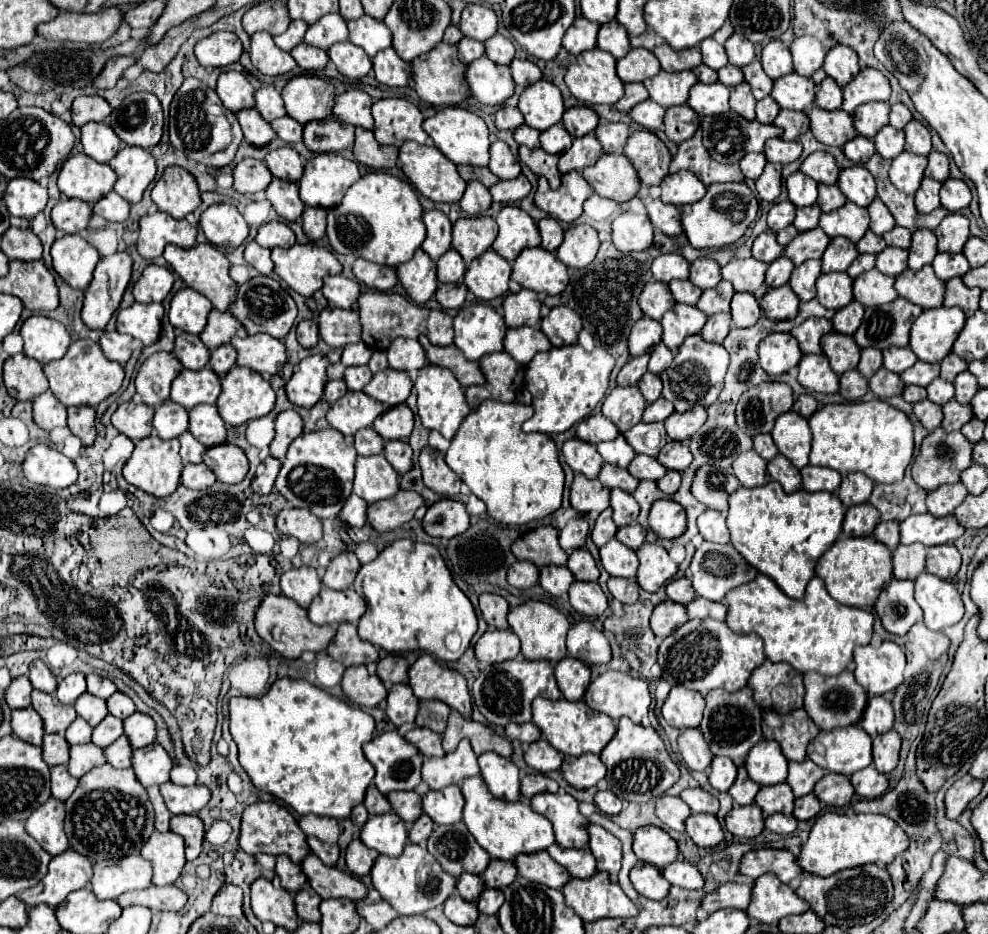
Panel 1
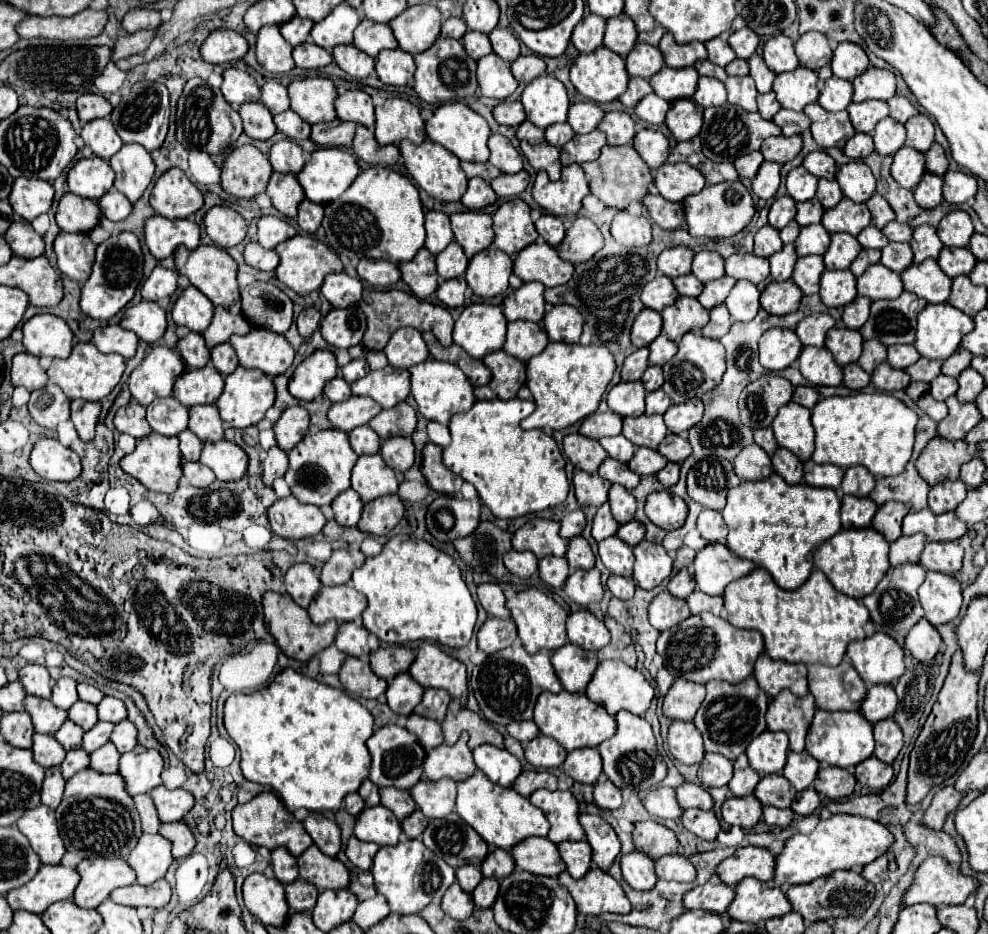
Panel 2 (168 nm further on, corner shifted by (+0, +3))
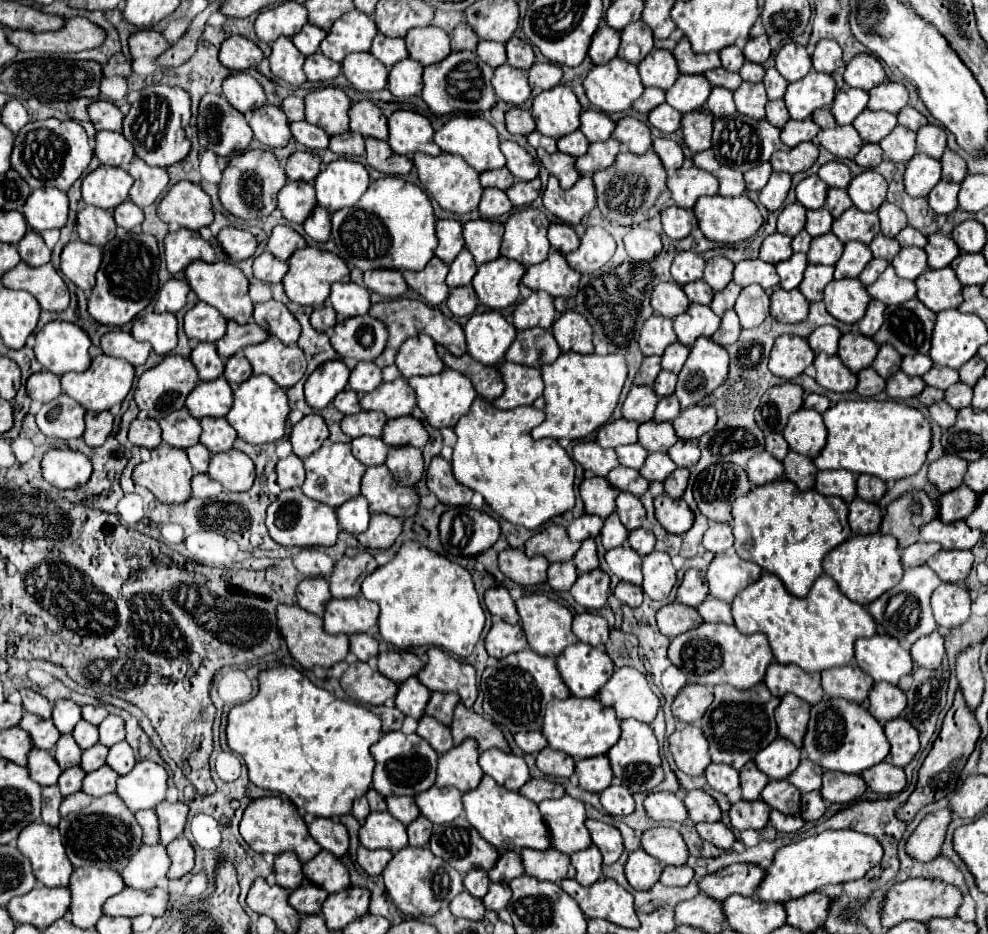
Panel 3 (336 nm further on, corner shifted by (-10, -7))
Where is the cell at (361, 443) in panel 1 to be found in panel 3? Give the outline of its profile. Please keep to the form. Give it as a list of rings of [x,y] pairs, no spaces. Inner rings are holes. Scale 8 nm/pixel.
[[[358,436],[352,442],[352,452],[354,456],[364,464],[364,466],[376,466],[376,464],[384,464],[386,456],[388,456],[388,446],[380,440],[380,438],[372,438],[372,436]]]

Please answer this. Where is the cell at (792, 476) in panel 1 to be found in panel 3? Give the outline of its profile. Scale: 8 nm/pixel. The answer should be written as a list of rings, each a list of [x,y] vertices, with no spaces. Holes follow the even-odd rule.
[[[788,452],[788,456],[784,458],[784,476],[794,482],[800,490],[810,490],[814,488],[814,480],[816,480],[818,468],[814,466],[812,458],[802,456],[798,452]]]

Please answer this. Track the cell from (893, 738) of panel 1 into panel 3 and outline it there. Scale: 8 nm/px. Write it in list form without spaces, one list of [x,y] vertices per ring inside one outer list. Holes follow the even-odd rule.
[[[896,718],[884,724],[888,742],[892,746],[890,754],[886,756],[886,762],[904,768],[906,764],[912,762],[912,758],[920,750],[920,740],[918,740],[918,730],[906,720],[906,718]]]

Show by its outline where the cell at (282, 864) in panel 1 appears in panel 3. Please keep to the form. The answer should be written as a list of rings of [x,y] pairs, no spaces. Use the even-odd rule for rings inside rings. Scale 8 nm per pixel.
[[[282,852],[274,860],[274,874],[276,874],[276,884],[294,890],[298,884],[302,884],[304,874],[302,874],[302,862],[294,852]]]

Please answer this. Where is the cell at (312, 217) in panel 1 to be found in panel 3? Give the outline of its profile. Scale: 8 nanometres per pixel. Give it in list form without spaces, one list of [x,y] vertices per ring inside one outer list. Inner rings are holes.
[[[316,206],[304,222],[304,232],[316,242],[326,242],[330,236],[330,212],[326,212],[326,208]]]

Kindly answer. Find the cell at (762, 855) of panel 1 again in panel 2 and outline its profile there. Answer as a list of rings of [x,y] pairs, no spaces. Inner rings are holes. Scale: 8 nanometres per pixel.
[[[746,846],[738,848],[736,854],[732,854],[720,864],[718,876],[722,878],[722,882],[736,886],[740,880],[748,876],[768,882],[774,878],[774,870],[776,870],[776,854],[772,854],[766,848]]]

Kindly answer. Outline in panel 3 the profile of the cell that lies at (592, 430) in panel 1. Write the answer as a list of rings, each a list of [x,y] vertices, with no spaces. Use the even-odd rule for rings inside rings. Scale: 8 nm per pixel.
[[[624,418],[608,422],[606,426],[602,426],[598,430],[596,442],[602,448],[616,448],[622,444],[634,444],[638,440],[638,426],[640,426],[638,422],[624,420]]]

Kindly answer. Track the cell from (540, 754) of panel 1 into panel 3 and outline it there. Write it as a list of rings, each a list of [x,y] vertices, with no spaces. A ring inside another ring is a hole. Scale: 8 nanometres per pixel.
[[[546,746],[536,756],[536,764],[548,776],[564,776],[564,778],[568,778],[574,772],[574,760],[572,760],[572,756],[568,756],[566,752],[552,750],[550,746]]]

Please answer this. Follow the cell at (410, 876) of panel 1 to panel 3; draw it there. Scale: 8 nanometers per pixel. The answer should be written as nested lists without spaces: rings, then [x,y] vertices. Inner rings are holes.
[[[402,848],[394,852],[392,860],[382,872],[382,878],[386,882],[386,890],[390,900],[404,912],[404,914],[434,914],[448,902],[452,902],[454,896],[458,896],[462,886],[462,874],[456,872],[446,860],[436,858],[430,848]]]

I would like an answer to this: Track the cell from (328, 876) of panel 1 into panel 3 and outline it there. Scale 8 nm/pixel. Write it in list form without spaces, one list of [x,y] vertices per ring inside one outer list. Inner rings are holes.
[[[320,850],[310,862],[304,864],[304,874],[312,884],[318,884],[326,892],[340,892],[350,886],[350,874],[346,866],[334,854]]]

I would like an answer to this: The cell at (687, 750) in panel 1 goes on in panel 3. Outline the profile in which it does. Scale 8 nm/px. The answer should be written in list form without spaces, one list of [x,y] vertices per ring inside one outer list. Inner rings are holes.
[[[682,724],[668,738],[668,744],[676,766],[684,774],[690,776],[704,774],[706,766],[710,764],[710,754],[708,754],[708,740],[704,738],[698,724]]]

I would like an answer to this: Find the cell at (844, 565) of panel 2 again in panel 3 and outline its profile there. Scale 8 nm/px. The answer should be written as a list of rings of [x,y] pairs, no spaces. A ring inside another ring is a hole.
[[[876,532],[866,536],[852,536],[846,542],[842,542],[838,548],[830,550],[824,556],[824,572],[836,580],[840,590],[850,600],[868,606],[872,600],[876,600],[880,594],[884,594],[902,580],[904,568],[900,562],[898,542],[894,540],[894,536]]]

